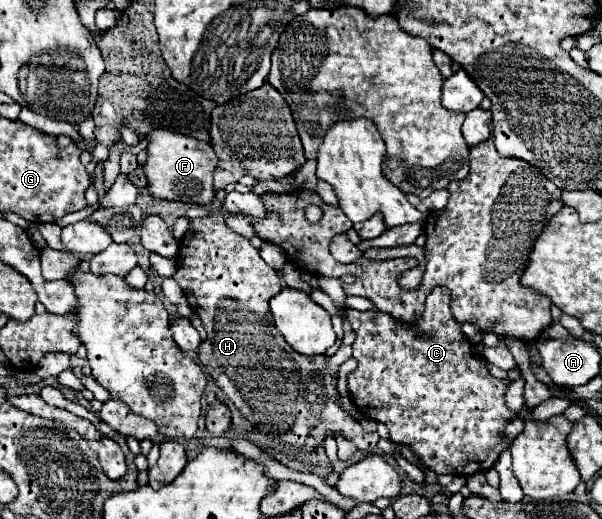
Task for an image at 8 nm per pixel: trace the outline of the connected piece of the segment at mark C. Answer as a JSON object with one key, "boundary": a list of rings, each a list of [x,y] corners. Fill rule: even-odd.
{"boundary":[[[449,301],[441,303],[441,311],[427,309],[413,323],[395,321],[389,313],[375,309],[345,309],[345,319],[357,335],[353,343],[357,369],[349,373],[347,385],[351,401],[363,417],[385,423],[393,443],[409,445],[417,457],[437,473],[473,475],[491,469],[501,451],[511,445],[505,429],[517,415],[511,413],[503,401],[507,381],[495,379],[487,369],[487,361],[473,351],[473,345],[469,345],[461,331],[461,323],[457,323],[449,311]]]}

